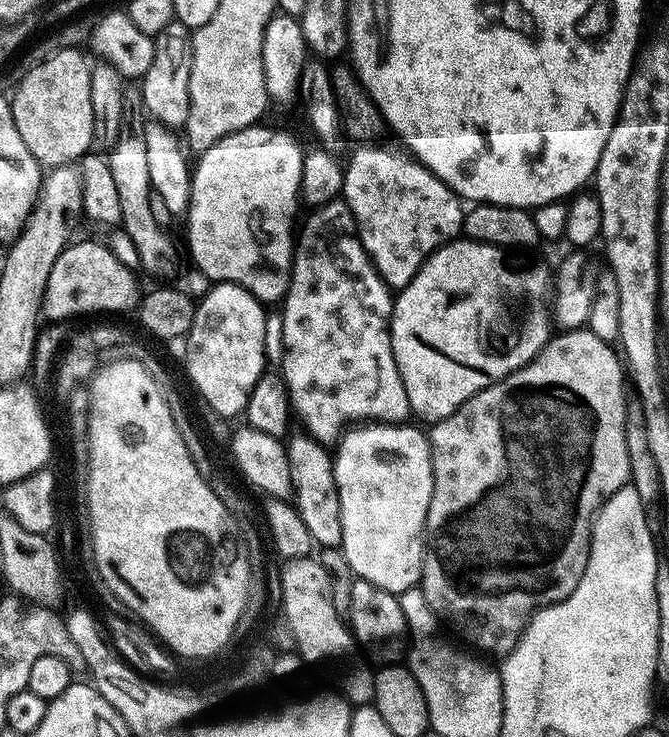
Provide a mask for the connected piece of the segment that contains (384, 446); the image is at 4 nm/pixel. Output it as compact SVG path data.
M364 422L359 426L349 427L335 445L332 456L342 522L340 547L344 549L346 562L350 562L352 575L397 594L415 588L420 583L424 565L426 514L430 510L430 498L434 494L432 447L428 444L427 435L410 425L408 422Z

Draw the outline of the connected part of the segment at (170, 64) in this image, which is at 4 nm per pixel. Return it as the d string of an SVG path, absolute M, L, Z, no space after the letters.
M171 20L154 38L154 62L139 81L145 113L155 123L169 129L183 129L186 114L190 114L190 66L192 65L192 38L181 20Z

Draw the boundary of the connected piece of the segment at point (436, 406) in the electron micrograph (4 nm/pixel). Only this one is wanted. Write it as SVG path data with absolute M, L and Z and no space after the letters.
M457 238L449 244L443 244L437 252L432 253L418 270L418 274L414 274L411 282L405 288L399 289L392 305L390 321L392 353L394 354L394 362L398 366L398 374L402 374L402 386L406 386L406 398L412 407L413 417L421 416L422 419L428 420L427 422L450 418L450 414L454 414L454 410L458 410L458 406L462 406L462 402L474 398L474 394L478 394L478 390L486 390L486 386L514 374L514 370L526 366L526 362L533 360L552 339L554 317L550 307L550 289L553 287L554 280L550 275L550 268L548 272L546 265L539 264L536 260L527 260L524 256L527 255L517 254L498 244L483 244L477 240Z

